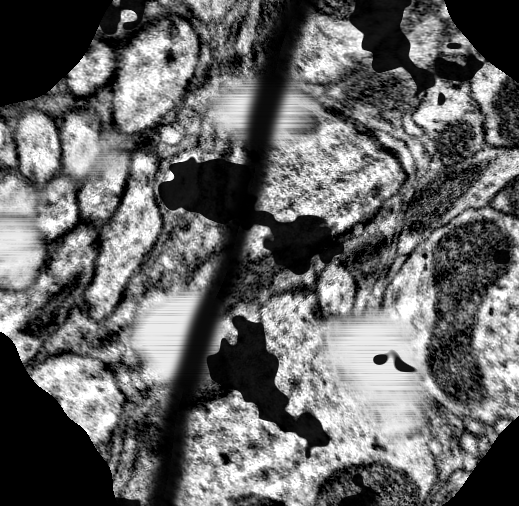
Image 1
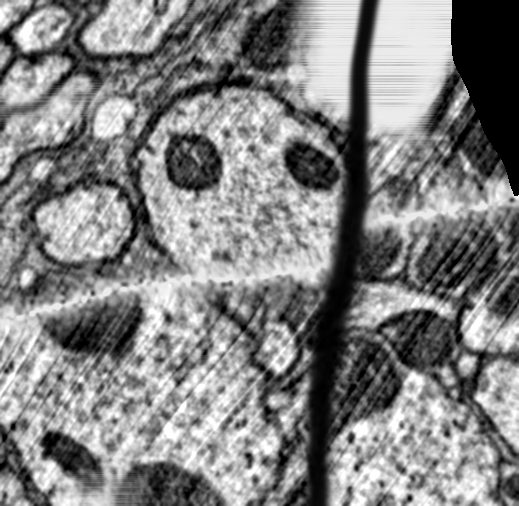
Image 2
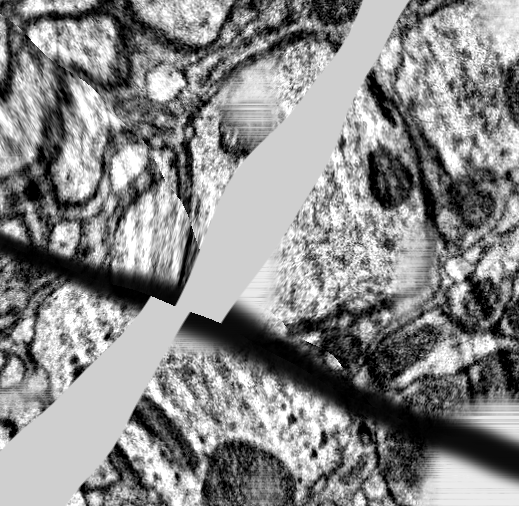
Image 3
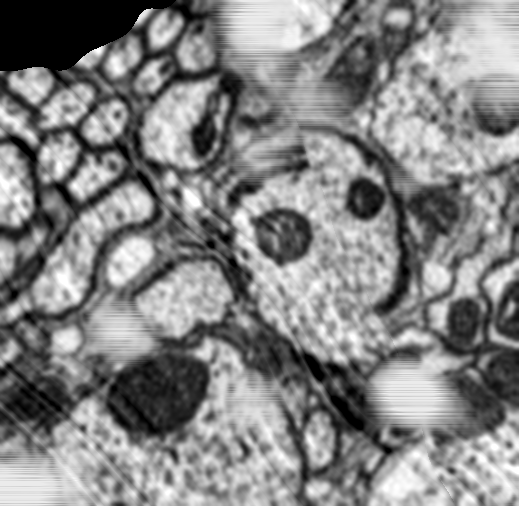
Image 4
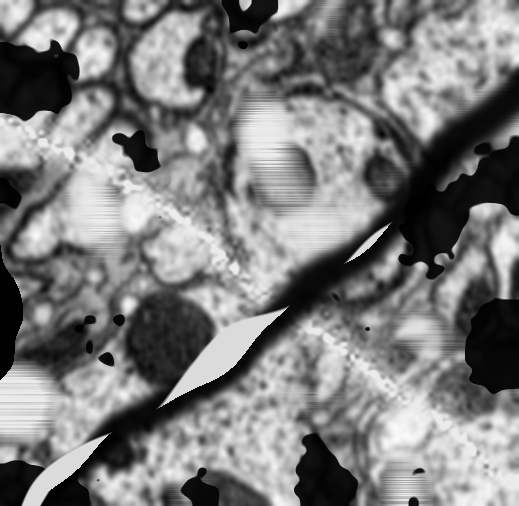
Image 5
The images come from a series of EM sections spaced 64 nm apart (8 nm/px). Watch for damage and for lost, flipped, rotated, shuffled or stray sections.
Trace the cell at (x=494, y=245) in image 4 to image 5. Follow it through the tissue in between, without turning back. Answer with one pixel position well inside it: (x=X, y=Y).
(x=464, y=308)

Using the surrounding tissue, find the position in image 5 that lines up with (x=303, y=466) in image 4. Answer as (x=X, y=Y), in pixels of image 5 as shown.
(x=317, y=396)

